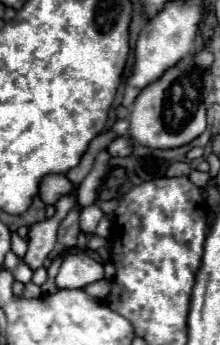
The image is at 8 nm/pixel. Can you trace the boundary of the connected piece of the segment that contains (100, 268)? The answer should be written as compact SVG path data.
M68 255L56 275L58 289L84 289L90 283L104 279L104 265L88 255Z

